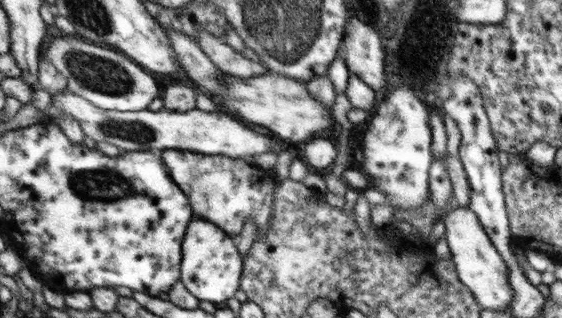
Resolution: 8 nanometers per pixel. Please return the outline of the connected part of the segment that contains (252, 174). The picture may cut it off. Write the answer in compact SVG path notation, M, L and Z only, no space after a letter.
M160 150L167 170L170 172L173 181L185 192L190 206L196 218L213 222L216 227L225 231L226 235L237 239L244 230L245 222L253 222L257 227L257 238L266 237L269 229L268 221L271 219L273 211L273 198L276 187L281 183L281 179L273 177L272 172L264 168L258 168L249 164L245 159L233 159L224 155L207 155L193 151L183 150Z

